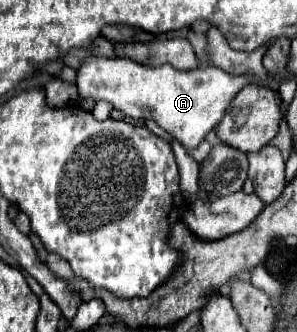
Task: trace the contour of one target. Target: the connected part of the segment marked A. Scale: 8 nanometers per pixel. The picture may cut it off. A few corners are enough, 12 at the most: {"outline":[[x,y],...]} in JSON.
{"outline":[[91,57],[79,101],[109,101],[197,149],[253,75]]}

